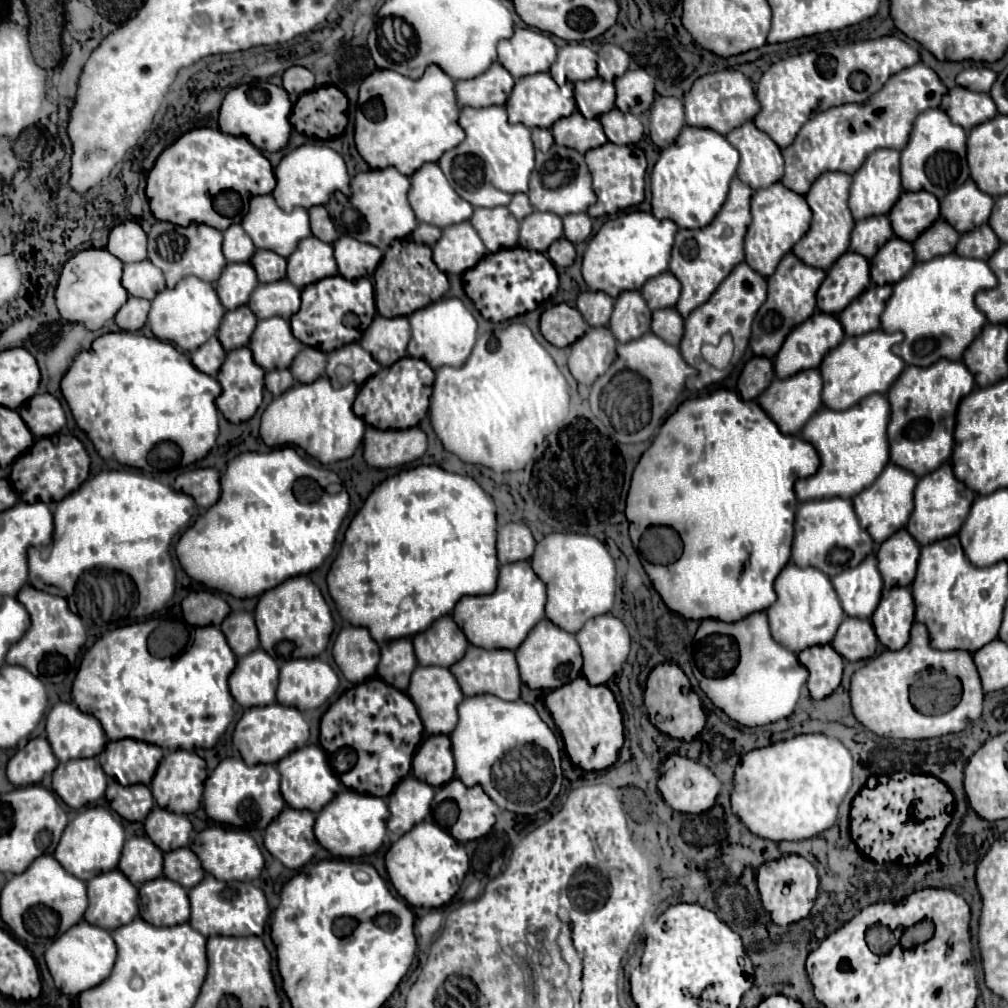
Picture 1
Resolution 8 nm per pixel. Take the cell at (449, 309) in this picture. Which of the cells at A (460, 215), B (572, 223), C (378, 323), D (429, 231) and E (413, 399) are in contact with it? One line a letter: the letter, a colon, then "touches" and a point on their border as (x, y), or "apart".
A: apart
B: apart
C: touches (410, 335)
D: apart
E: touches (422, 360)

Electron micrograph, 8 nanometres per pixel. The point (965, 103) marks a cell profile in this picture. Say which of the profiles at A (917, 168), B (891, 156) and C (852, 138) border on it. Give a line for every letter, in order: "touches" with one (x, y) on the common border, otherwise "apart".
A: touches (952, 121)
B: apart
C: touches (941, 98)

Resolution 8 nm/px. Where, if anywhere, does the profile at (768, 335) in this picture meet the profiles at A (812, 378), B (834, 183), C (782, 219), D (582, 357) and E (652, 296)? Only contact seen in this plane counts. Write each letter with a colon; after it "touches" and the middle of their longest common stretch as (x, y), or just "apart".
A: apart
B: touches (806, 263)
C: touches (778, 263)
D: apart
E: apart

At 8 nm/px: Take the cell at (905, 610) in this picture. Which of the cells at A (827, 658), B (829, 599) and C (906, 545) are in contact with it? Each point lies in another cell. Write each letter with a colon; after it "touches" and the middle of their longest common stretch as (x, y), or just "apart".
A: apart
B: apart
C: touches (897, 586)

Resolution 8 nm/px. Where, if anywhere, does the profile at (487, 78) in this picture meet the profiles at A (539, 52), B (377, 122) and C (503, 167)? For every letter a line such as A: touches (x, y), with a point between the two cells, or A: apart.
A: touches (507, 70)
B: touches (455, 96)
C: touches (482, 106)

